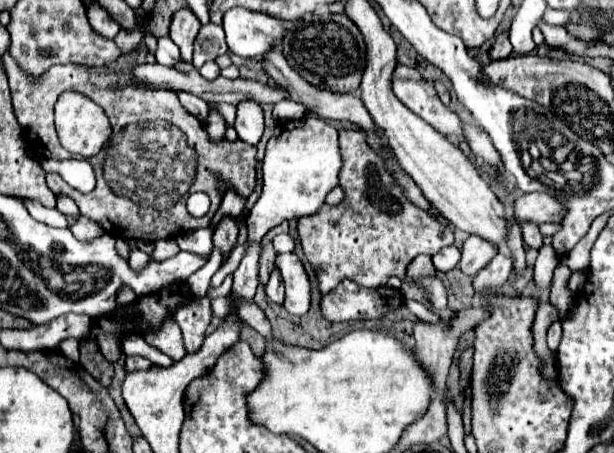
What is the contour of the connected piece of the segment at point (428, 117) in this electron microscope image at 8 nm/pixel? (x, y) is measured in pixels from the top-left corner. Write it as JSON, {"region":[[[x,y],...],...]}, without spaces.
{"region":[[[398,65],[394,71],[394,95],[428,125],[432,125],[450,143],[466,141],[460,117],[442,105],[432,83],[422,79],[418,69]]]}

